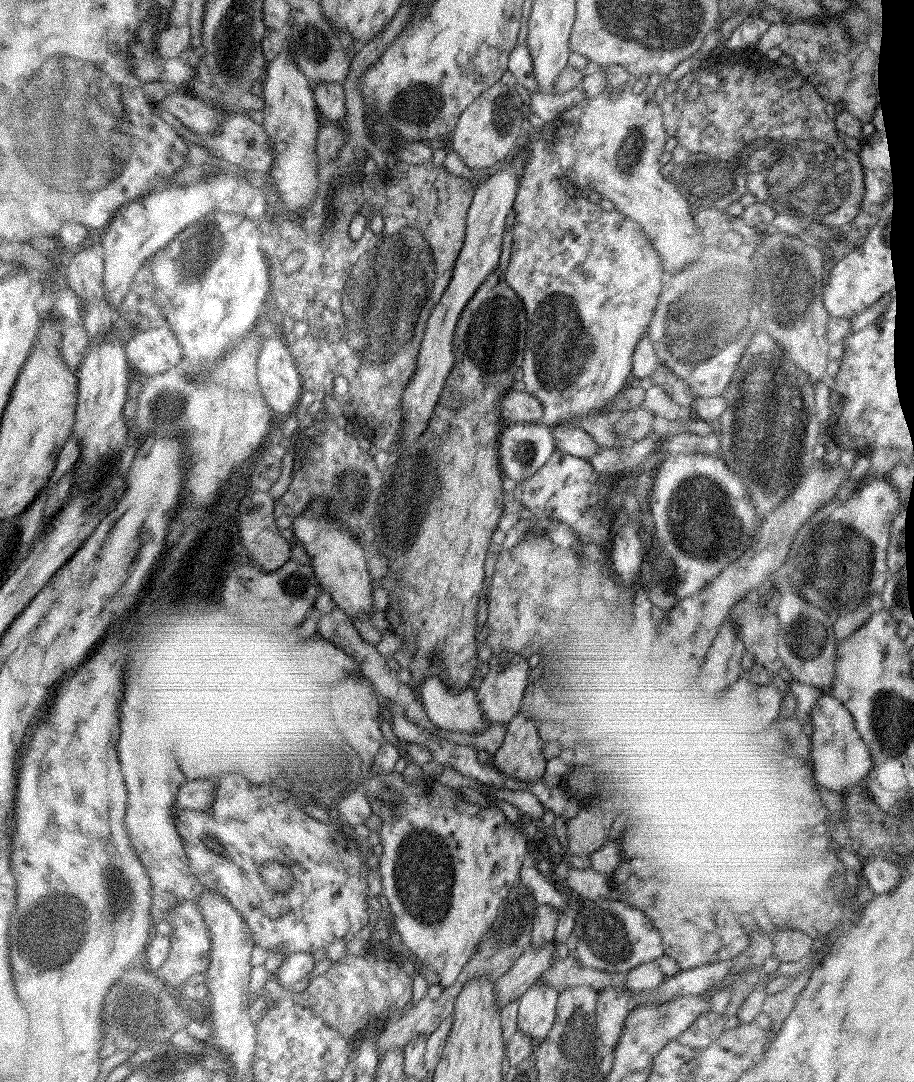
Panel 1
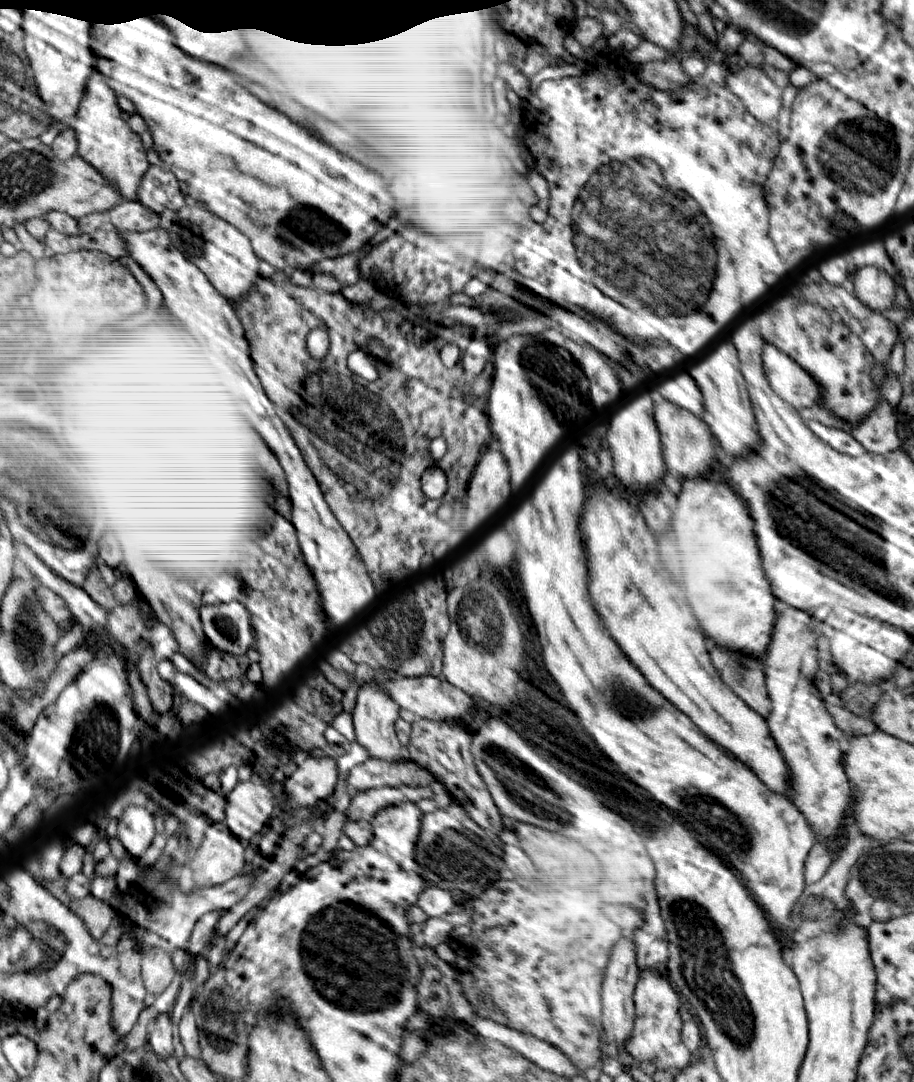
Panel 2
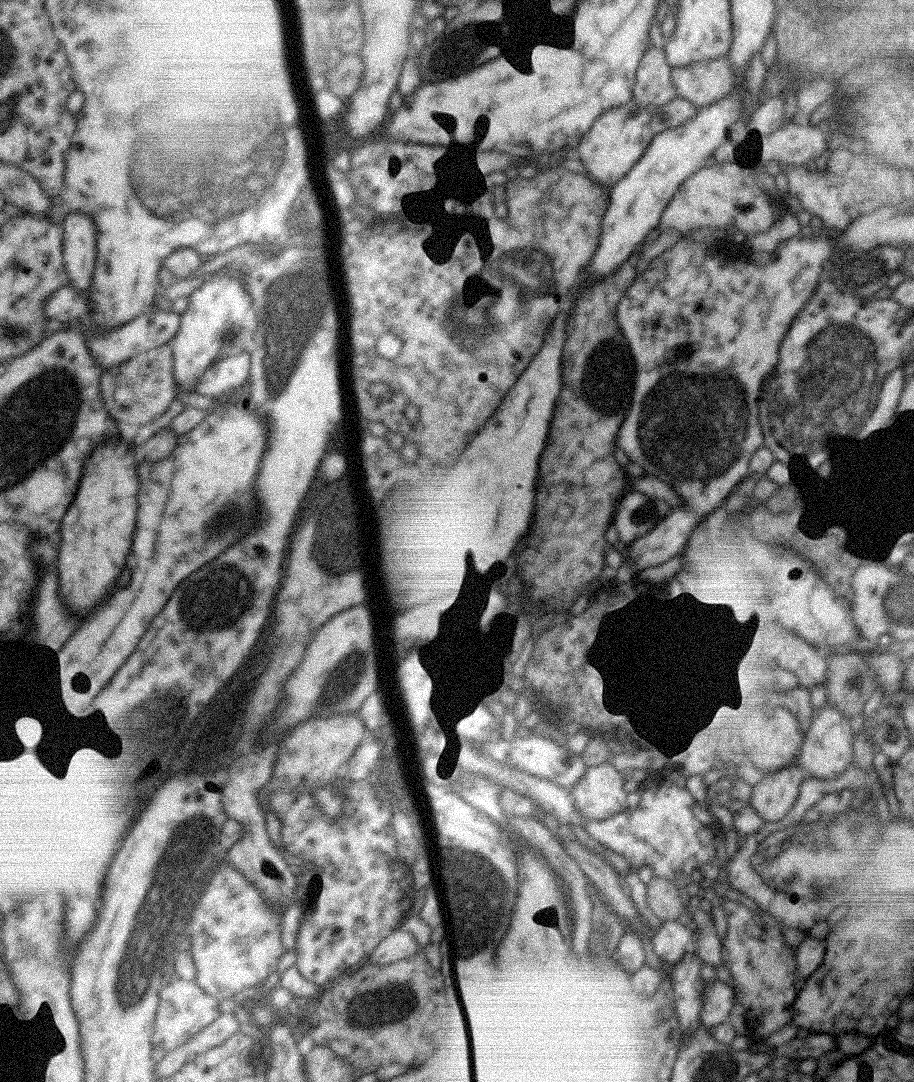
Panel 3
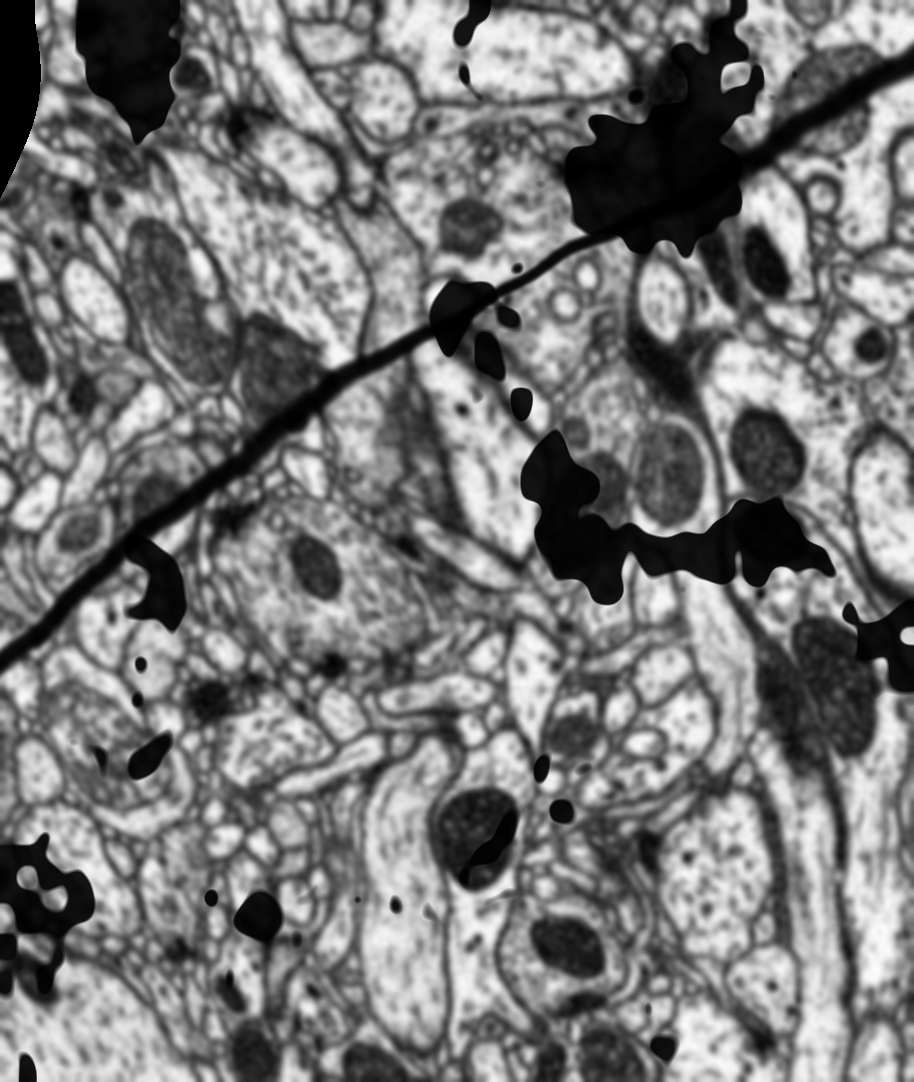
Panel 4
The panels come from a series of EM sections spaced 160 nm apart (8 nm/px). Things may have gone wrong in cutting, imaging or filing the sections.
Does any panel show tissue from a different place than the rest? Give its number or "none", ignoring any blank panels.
none

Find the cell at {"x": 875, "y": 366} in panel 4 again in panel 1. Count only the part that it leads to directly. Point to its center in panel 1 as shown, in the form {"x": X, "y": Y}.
{"x": 74, "y": 344}

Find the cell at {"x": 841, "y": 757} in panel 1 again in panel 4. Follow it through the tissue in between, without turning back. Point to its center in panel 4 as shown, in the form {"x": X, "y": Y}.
{"x": 39, "y": 771}

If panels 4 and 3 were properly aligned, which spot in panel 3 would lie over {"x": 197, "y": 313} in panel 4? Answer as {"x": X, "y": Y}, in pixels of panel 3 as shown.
{"x": 811, "y": 386}

